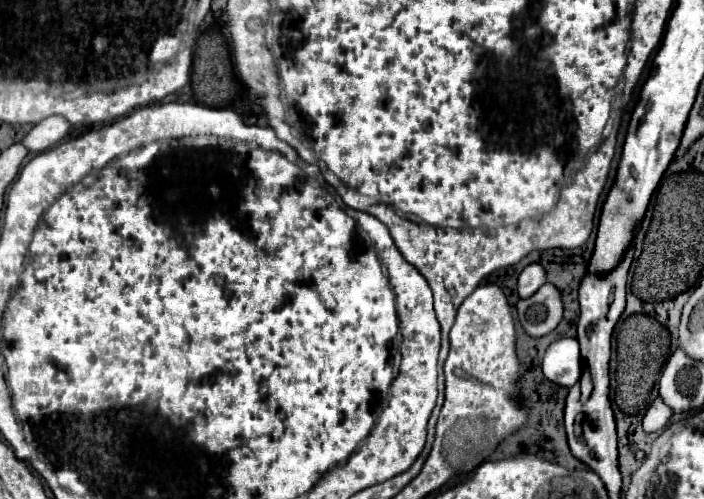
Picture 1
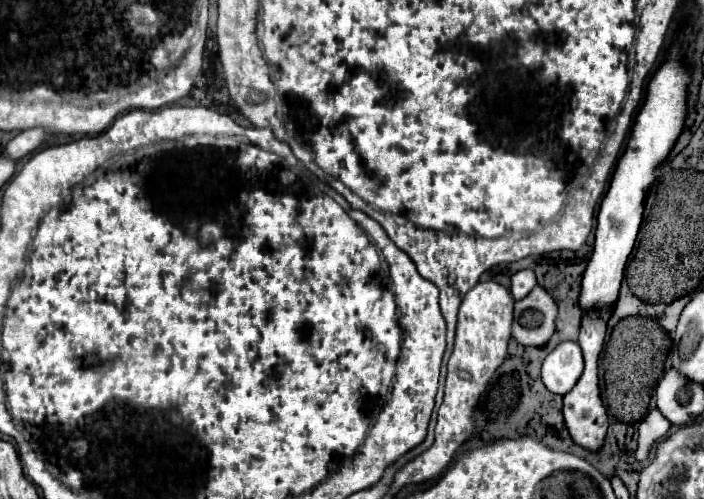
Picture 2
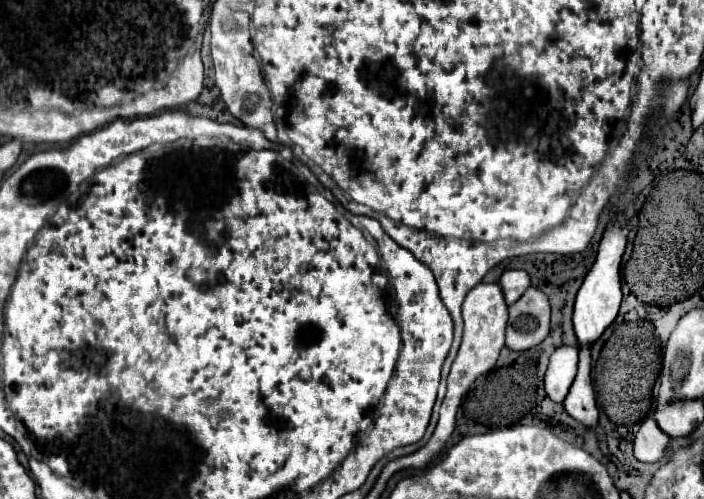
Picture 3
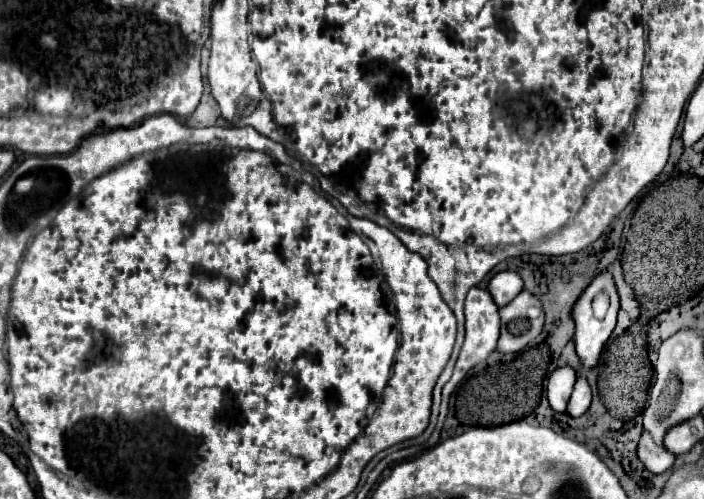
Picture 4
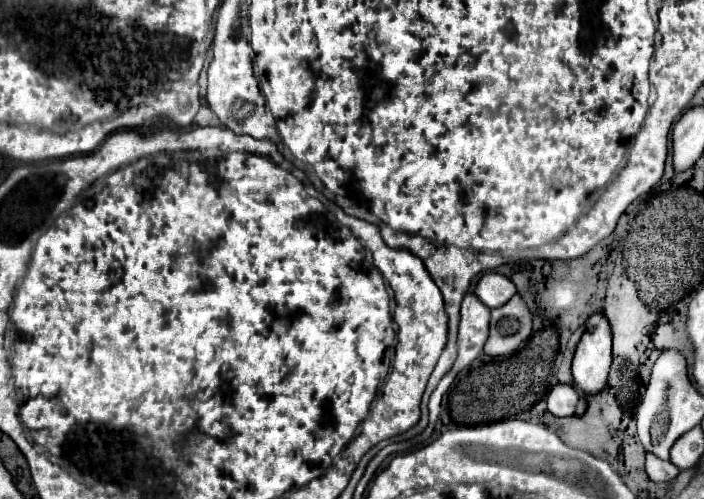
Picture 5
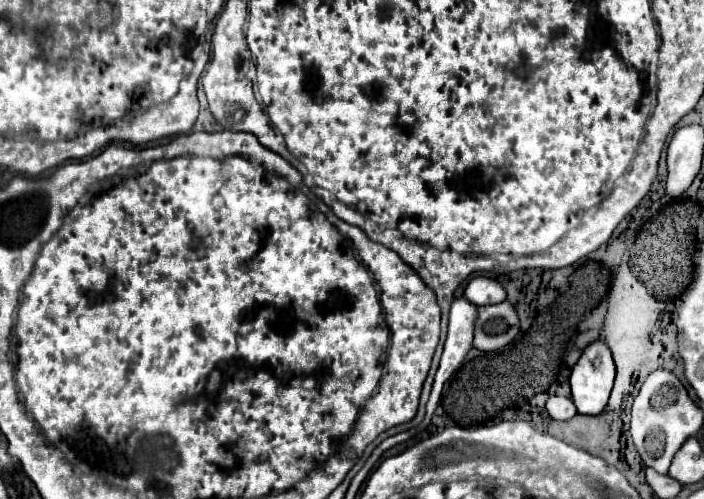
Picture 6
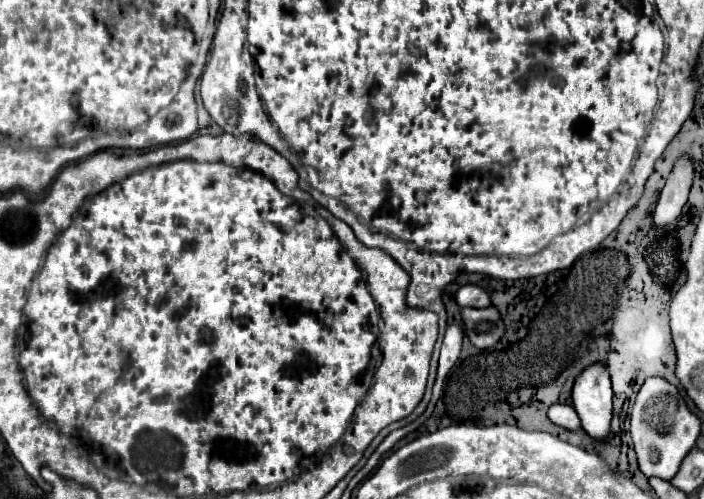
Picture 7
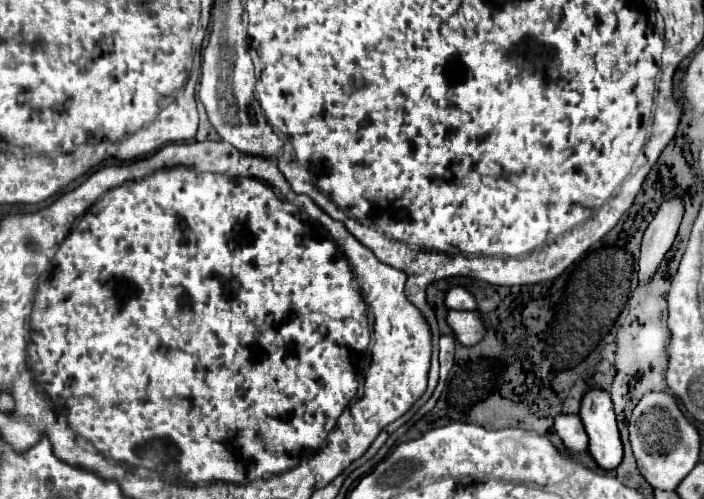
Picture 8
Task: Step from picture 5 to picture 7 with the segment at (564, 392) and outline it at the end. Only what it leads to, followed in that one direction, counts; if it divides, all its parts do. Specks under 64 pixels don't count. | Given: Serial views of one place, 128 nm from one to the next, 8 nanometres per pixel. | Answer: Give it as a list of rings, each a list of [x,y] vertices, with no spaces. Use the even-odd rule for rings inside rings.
[[[558,402],[552,404],[548,408],[548,418],[554,424],[558,424],[562,428],[568,428],[568,430],[578,430],[580,428],[580,418],[578,418],[576,410],[568,404],[558,404]]]

